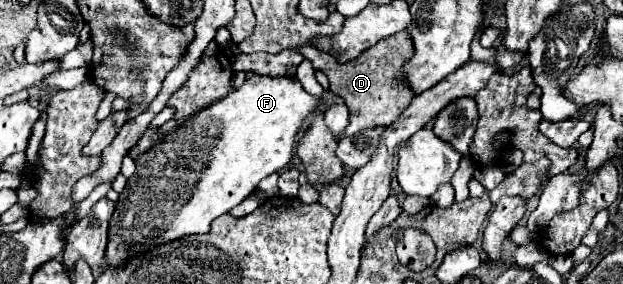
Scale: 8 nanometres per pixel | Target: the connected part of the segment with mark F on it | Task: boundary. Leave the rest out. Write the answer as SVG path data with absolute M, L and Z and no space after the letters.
M251 75L225 99L201 109L201 113L193 117L187 117L175 131L167 133L163 141L155 143L153 149L137 157L137 171L127 181L123 195L119 195L109 223L107 263L119 267L129 257L149 251L165 241L179 239L189 233L209 233L209 225L215 217L229 213L257 189L261 179L277 173L291 161L297 133L321 101L321 97L307 93L295 77Z

